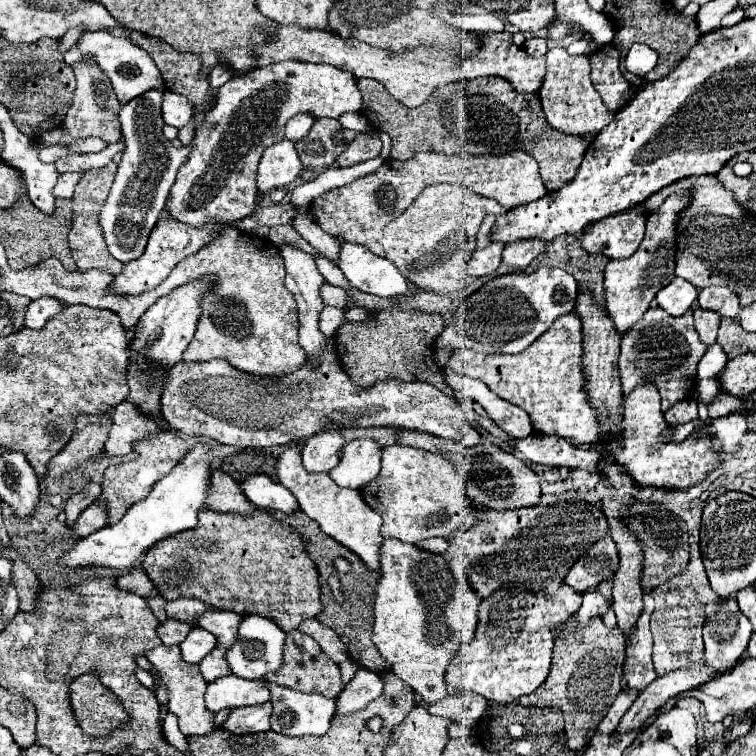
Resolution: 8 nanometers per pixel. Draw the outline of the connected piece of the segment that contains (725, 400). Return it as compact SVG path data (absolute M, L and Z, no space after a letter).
M721 392L721 394L717 394L717 398L711 404L707 404L707 408L709 408L709 418L721 418L721 416L727 416L729 412L737 412L745 406L743 406L741 398Z

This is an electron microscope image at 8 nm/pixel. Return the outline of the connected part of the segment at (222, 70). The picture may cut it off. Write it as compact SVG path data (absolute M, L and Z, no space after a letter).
M217 64L211 72L211 86L219 88L227 80L231 80L231 76L233 76L233 72L229 72L229 68L225 68L225 64Z

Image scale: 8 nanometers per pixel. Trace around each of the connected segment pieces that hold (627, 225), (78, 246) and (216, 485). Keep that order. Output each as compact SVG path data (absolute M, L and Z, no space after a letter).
M637 208L609 216L609 220L599 220L581 236L583 248L587 252L601 252L613 260L629 258L643 240L645 220L647 216Z
M107 164L105 168L83 172L83 178L75 188L75 196L71 200L73 222L71 222L71 232L69 232L69 248L71 248L71 256L77 264L77 270L81 270L81 272L85 272L89 268L101 268L103 272L117 276L123 270L123 264L109 256L105 242L103 242L103 236L101 236L101 228L97 224L101 204L105 204L105 200L107 200L107 194L109 194L109 188L113 184L115 174L117 174L117 164Z
M215 468L211 472L211 486L205 506L215 512L237 512L237 514L249 514L257 510L249 504L249 500L245 500L239 484L221 468Z

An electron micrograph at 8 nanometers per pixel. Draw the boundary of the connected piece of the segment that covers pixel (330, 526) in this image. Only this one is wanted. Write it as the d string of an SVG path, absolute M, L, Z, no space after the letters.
M297 448L281 454L277 464L277 476L279 482L293 492L293 496L299 502L299 508L315 522L319 522L321 530L331 536L333 540L347 546L351 552L355 552L371 570L379 572L379 546L383 536L379 534L381 528L381 516L373 512L363 500L359 490L353 488L339 488L329 474L309 474L305 468L301 468L301 452Z

